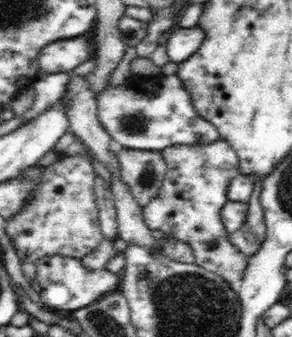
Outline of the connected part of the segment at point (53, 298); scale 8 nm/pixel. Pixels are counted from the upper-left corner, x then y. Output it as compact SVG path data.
M61 255L41 257L36 262L36 280L40 284L40 300L46 309L57 313L71 313L72 311L91 305L100 300L107 292L119 289L120 274L111 273L108 269L85 269L79 258Z

